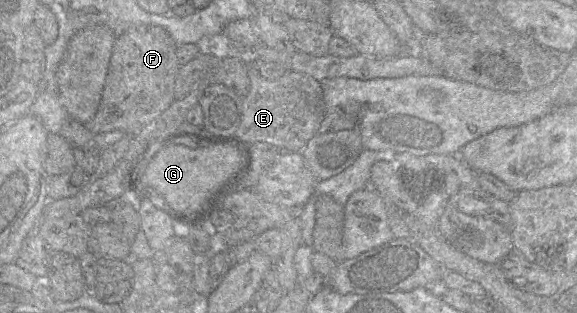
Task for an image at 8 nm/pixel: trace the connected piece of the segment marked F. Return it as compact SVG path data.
M135 26L117 37L113 49L101 103L94 118L85 123L94 134L122 130L126 134L138 134L152 120L165 112L175 100L174 91L181 67L177 57L178 45L170 34L160 26Z

